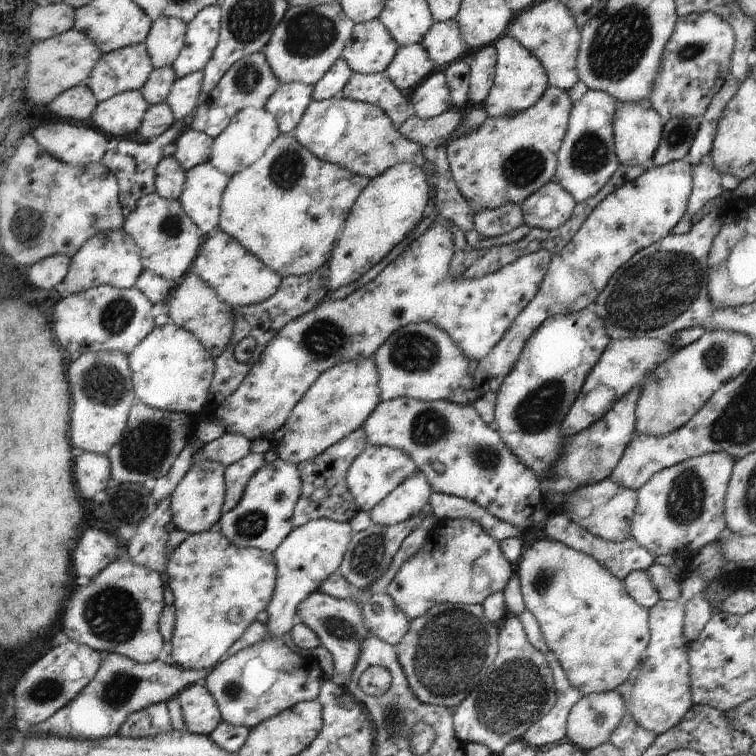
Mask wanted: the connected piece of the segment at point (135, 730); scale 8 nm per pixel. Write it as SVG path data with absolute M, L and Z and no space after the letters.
M162 702L130 714L130 718L120 726L118 735L124 738L152 738L172 730L167 702Z

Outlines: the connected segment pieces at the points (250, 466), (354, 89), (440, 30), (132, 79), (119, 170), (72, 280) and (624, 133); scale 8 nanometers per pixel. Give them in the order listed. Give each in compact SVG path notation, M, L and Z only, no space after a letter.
M250 452L248 456L244 456L242 460L228 466L224 472L224 484L226 484L226 500L222 508L223 513L233 510L242 496L244 496L244 488L248 484L248 480L264 468L265 460L263 454Z
M353 72L340 96L380 107L397 127L411 117L408 116L410 97L402 95L384 73L367 75Z
M455 19L444 22L434 21L420 44L435 62L437 69L443 69L454 61L463 59L468 50Z
M145 43L130 45L101 55L84 84L98 102L105 101L126 91L140 91L154 69Z
M195 110L184 120L175 121L166 132L154 137L148 142L129 142L128 140L120 140L114 150L109 150L104 153L101 163L114 173L119 184L119 205L121 213L124 217L127 217L137 205L137 202L146 195L154 193L156 190L155 178L156 178L156 166L160 162L163 156L163 149L166 144L172 144L175 140L185 131L191 128L191 118Z
M122 229L106 231L89 238L71 258L68 274L64 281L68 296L100 285L112 285L119 289L129 289L144 270L139 248L133 238Z
M617 101L617 107L612 121L615 153L620 165L627 167L644 166L654 156L662 138L664 120L651 107L651 102L622 102Z

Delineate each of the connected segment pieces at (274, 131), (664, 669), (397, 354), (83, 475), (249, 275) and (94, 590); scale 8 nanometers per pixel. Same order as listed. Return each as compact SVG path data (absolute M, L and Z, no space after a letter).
M246 107L232 117L230 124L226 126L222 134L213 139L209 163L230 178L243 168L254 164L280 134L282 133L279 131L273 114L270 114L265 108Z
M660 599L649 608L651 639L641 673L632 682L629 712L643 729L661 735L670 730L693 706L690 692L690 663L683 635L684 604Z
M433 322L410 323L390 335L373 354L379 378L380 401L412 398L473 406L482 395L468 372L469 360L453 338Z
M84 451L82 456L74 460L74 478L80 494L84 498L94 499L96 494L105 491L113 483L110 477L111 470L106 454Z
M218 228L199 248L194 259L195 274L207 282L226 304L235 310L239 307L255 305L276 294L283 281L266 263L255 257L245 246L235 241L229 234Z
M118 559L100 570L88 586L78 586L70 594L62 616L62 631L70 641L104 654L120 654L138 663L158 661L165 642L158 627L165 590L157 571Z

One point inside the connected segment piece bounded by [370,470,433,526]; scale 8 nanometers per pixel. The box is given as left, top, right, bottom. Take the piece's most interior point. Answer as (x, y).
(413, 495)

